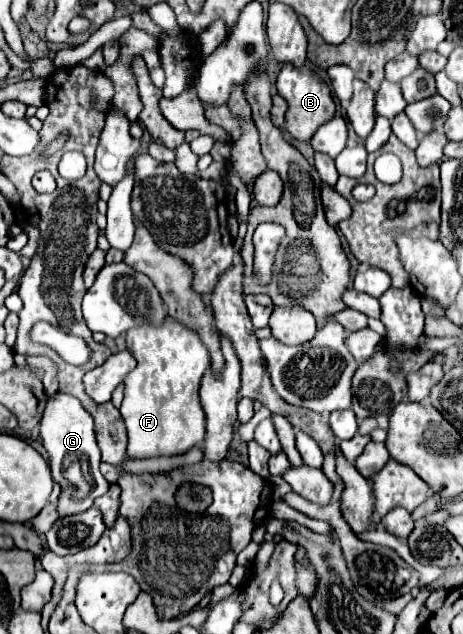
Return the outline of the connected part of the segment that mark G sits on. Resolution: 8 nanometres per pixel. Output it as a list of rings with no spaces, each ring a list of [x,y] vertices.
[[[57,392],[47,400],[45,414],[41,420],[41,440],[51,460],[53,480],[61,486],[57,506],[59,516],[71,516],[91,508],[95,498],[103,496],[109,488],[109,482],[99,472],[101,452],[95,440],[95,426],[91,414],[85,412],[77,398]]]

